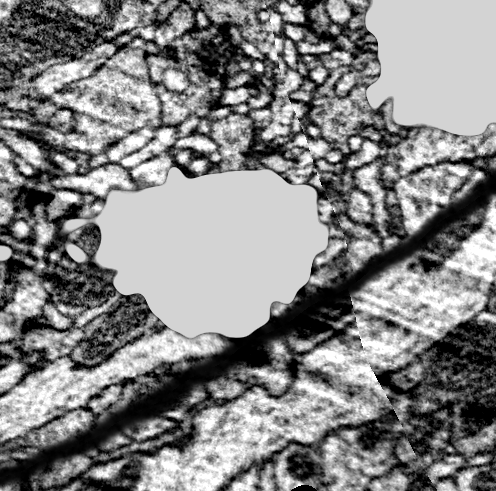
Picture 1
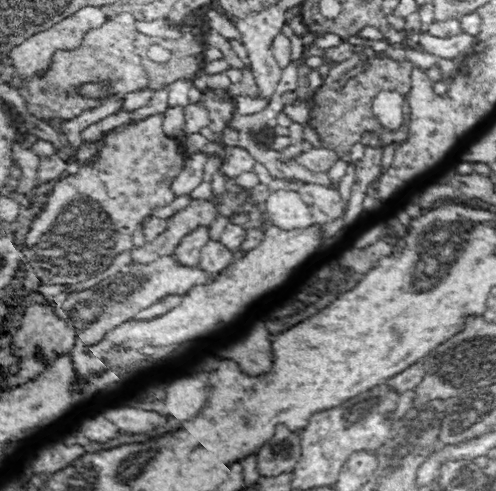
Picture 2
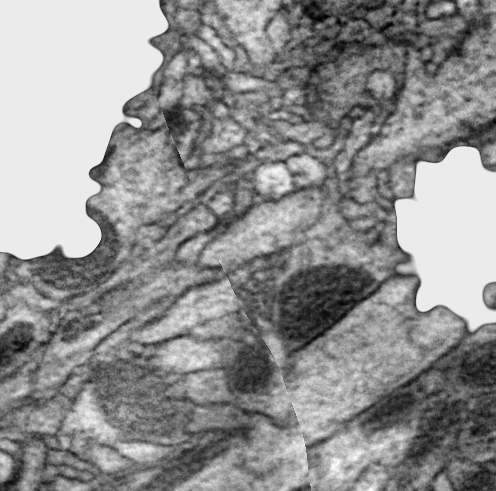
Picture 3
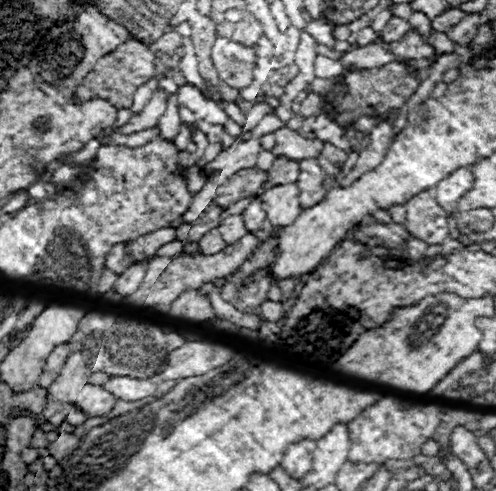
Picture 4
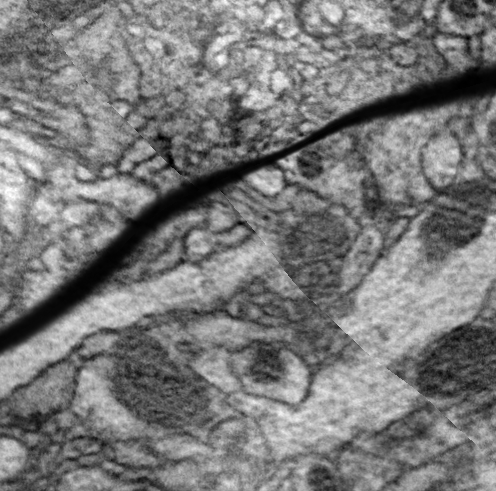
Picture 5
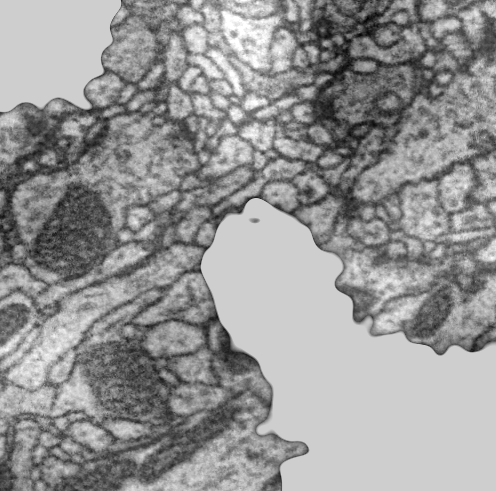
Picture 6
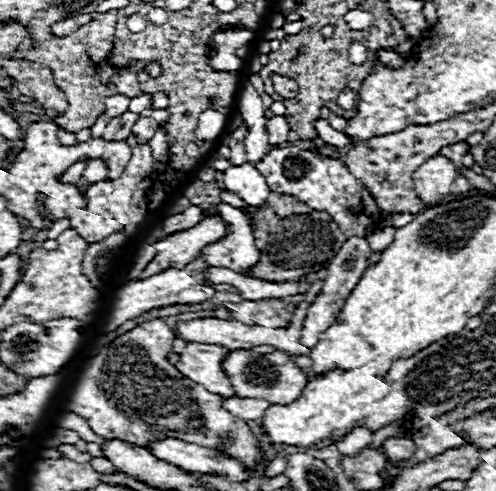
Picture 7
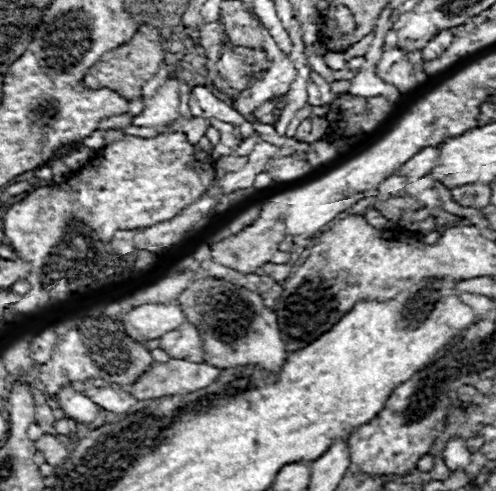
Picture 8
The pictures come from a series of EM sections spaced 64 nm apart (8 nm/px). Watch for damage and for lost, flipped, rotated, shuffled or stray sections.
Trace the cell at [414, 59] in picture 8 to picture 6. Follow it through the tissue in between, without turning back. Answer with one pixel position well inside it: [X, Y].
[406, 1]

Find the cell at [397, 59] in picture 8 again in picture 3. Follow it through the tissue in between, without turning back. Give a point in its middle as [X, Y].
[384, 14]

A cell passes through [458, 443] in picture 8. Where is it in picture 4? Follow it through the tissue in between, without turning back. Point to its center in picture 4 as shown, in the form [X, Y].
[465, 445]

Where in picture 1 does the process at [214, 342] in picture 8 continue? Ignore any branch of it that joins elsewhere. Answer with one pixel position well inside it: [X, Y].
[263, 361]

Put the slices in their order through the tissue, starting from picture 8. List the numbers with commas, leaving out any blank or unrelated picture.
8, 4, 6, 3, 2, 1, 5, 7

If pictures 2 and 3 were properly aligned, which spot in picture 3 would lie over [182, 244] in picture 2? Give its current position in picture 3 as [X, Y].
[180, 249]

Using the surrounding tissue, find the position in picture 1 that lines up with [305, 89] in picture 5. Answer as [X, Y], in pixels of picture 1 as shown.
[315, 91]

